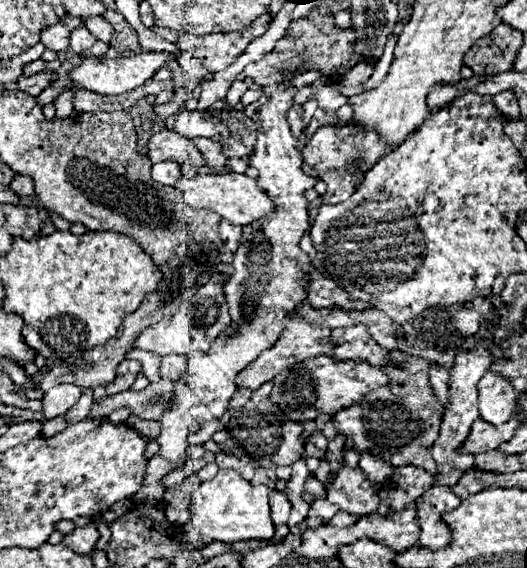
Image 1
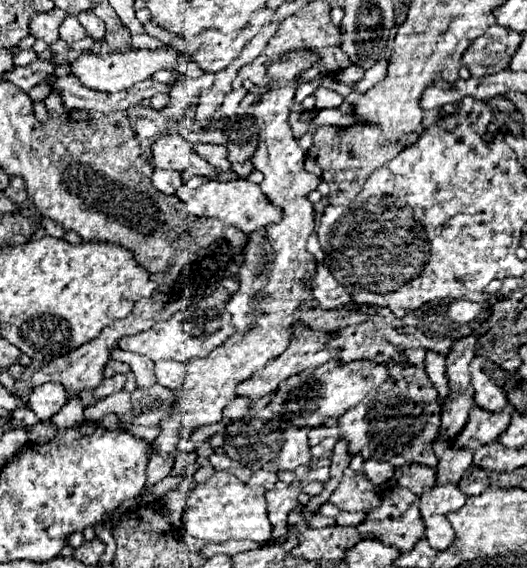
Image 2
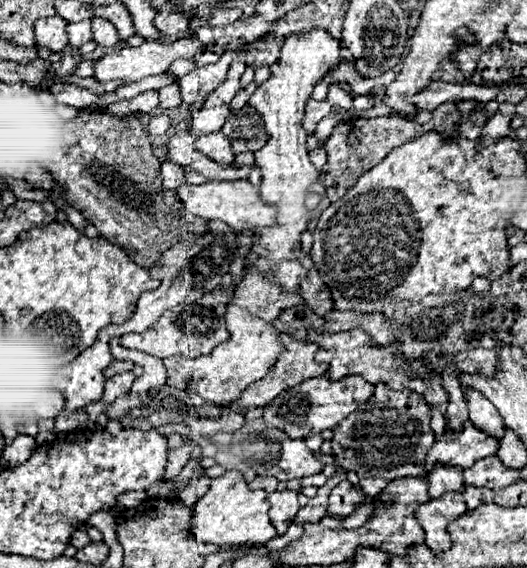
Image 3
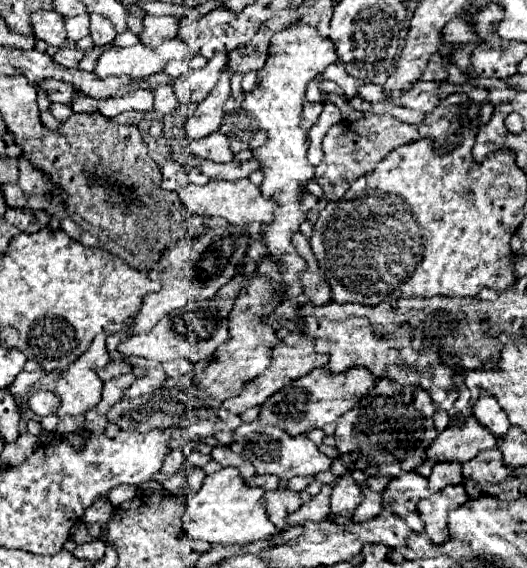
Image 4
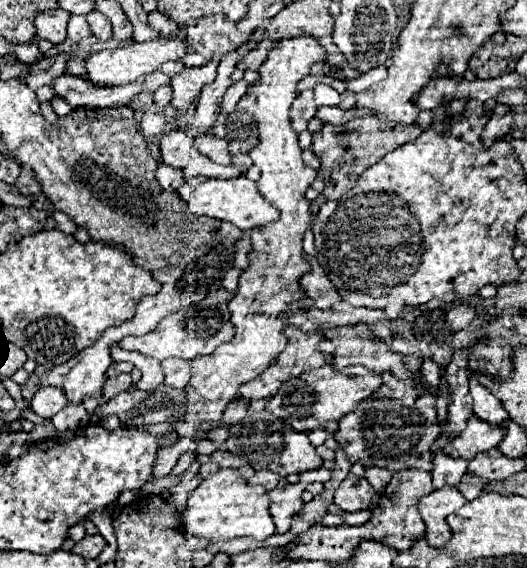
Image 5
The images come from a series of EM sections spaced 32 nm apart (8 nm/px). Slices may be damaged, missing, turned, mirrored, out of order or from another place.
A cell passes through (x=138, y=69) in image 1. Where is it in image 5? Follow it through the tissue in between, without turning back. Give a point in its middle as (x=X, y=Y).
(x=122, y=66)

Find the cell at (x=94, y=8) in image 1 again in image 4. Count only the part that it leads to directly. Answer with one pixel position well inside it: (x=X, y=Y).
(x=64, y=4)

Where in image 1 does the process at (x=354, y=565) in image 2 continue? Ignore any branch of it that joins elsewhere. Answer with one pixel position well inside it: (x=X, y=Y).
(x=372, y=561)

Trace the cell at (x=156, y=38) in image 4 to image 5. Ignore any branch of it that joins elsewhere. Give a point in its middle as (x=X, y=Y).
(x=167, y=27)

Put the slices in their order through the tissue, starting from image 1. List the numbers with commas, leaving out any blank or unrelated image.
1, 2, 5, 3, 4

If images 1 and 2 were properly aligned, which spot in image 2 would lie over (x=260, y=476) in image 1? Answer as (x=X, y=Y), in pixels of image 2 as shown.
(x=258, y=477)

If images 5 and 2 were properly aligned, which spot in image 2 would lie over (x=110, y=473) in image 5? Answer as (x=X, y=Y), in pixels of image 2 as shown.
(x=109, y=478)

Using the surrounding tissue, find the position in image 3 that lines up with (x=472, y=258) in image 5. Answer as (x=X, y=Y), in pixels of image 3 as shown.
(x=466, y=247)

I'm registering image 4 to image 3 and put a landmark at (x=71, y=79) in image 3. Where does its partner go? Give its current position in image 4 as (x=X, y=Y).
(x=68, y=74)

